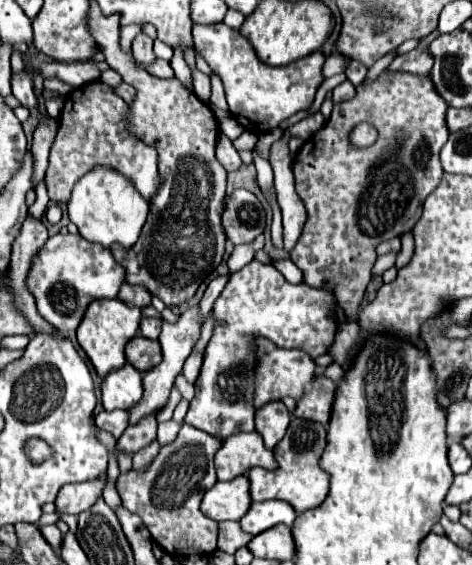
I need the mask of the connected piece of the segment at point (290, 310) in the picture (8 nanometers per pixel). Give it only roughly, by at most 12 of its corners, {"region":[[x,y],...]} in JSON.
{"region":[[253,259],[213,305],[185,423],[253,431],[253,339],[327,353],[331,291]]}

